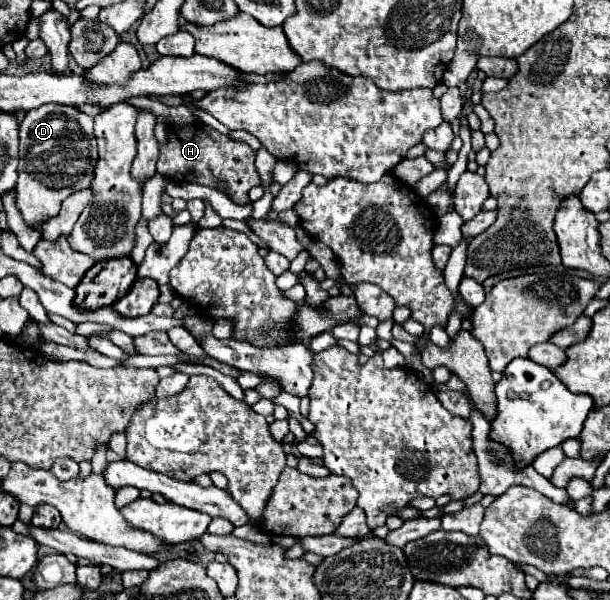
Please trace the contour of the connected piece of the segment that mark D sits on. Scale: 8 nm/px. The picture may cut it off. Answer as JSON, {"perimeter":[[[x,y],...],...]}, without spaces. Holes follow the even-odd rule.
{"perimeter":[[[44,104],[32,112],[26,112],[20,124],[22,168],[16,184],[16,202],[28,226],[34,226],[44,218],[56,216],[60,212],[60,204],[64,198],[92,184],[92,176],[98,160],[98,148],[96,148],[96,138],[92,134],[94,132],[92,126],[94,126],[92,116],[76,110],[74,106]],[[74,152],[78,152],[78,156],[70,158]]]}

